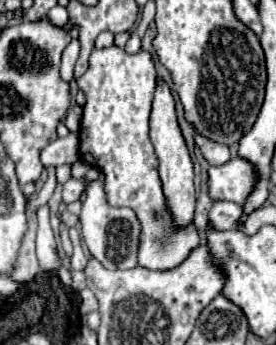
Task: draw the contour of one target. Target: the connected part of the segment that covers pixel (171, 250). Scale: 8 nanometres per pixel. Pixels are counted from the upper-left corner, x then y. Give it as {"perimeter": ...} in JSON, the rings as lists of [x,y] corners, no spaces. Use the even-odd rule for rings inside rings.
{"perimeter":[[[117,45],[93,49],[89,69],[77,79],[79,91],[85,93],[79,129],[79,159],[97,167],[105,175],[109,205],[131,207],[137,213],[143,233],[149,237],[141,239],[139,265],[147,269],[173,269],[199,245],[199,235],[193,225],[175,229],[165,207],[157,173],[157,157],[149,139],[149,113],[155,85],[155,65],[151,53],[141,49],[139,53],[129,55]]]}

